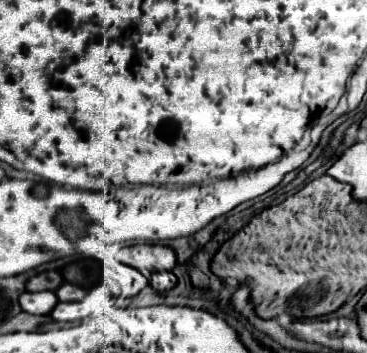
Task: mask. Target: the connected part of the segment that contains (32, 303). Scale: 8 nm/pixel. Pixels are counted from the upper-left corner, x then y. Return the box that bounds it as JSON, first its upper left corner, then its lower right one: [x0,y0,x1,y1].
[20,292,58,314]

